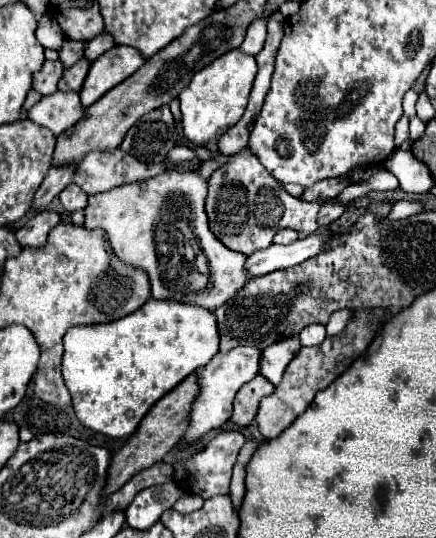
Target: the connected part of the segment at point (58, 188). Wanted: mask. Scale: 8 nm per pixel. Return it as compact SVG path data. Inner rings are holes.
M54 166L54 168L50 168L42 186L34 194L32 210L34 212L46 210L50 206L50 202L54 200L54 196L58 196L72 182L74 170L76 170L76 166Z

